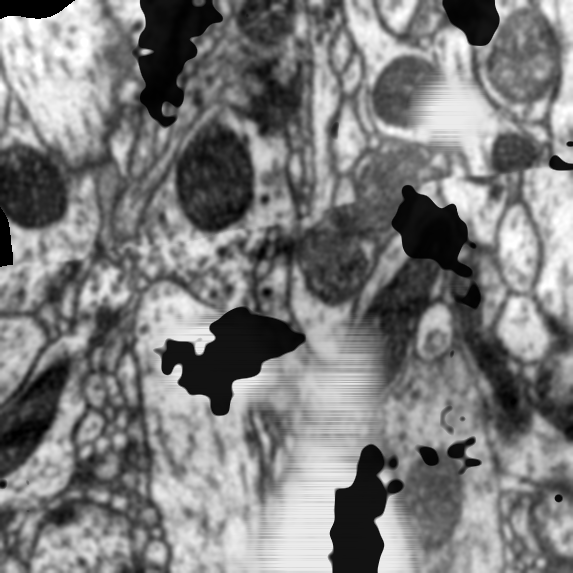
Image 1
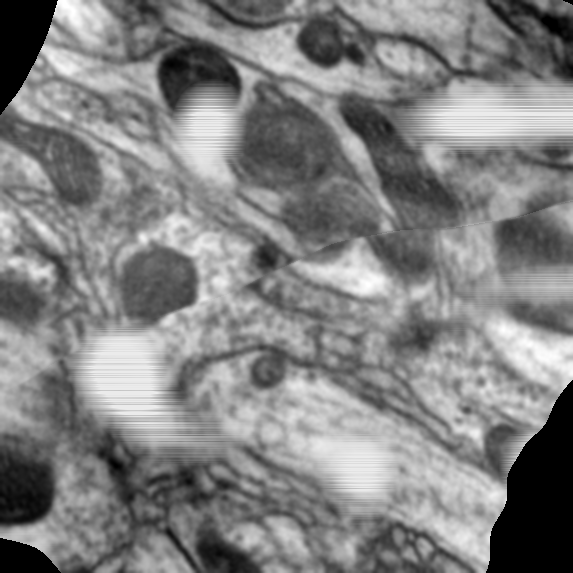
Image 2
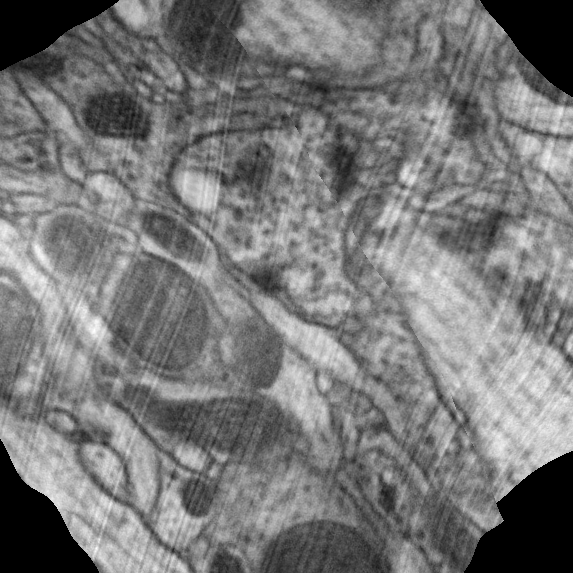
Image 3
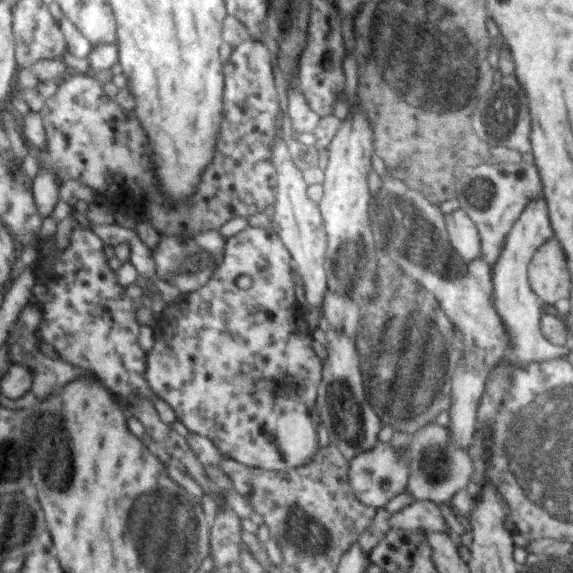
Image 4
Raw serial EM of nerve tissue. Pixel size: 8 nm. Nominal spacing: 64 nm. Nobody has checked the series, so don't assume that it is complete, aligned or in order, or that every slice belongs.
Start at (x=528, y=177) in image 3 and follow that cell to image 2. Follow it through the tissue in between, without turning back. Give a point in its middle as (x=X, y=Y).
(x=286, y=530)

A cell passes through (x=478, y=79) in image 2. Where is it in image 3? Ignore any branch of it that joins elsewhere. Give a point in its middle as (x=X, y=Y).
(x=186, y=501)

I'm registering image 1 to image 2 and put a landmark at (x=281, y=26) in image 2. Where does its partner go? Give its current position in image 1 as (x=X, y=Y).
(x=501, y=114)

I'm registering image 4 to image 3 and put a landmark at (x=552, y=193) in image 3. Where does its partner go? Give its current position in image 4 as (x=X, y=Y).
(x=42, y=175)

